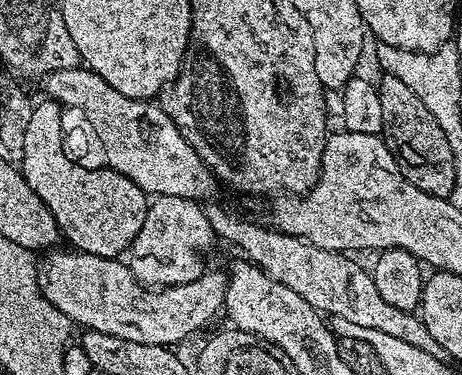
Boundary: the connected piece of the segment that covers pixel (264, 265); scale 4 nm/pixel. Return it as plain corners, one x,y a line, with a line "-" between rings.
207,204
204,210
217,238
240,248
244,252
241,254
253,265
260,266
267,277
298,291
298,295
302,295
302,299
306,299
306,303
310,303
310,307
314,307
317,313
358,323
358,327
386,331
386,335
394,335
394,339
403,339
413,347
422,347
422,351
430,355
439,358
445,356
442,347
430,337
421,318
415,312
407,313
398,311
398,307
390,307
390,303
378,295
378,287
374,287
371,272
365,266
363,269
358,262
351,261
348,253
335,253
314,247
309,241
278,233
267,224
258,225
254,221
230,215
222,206
212,204

